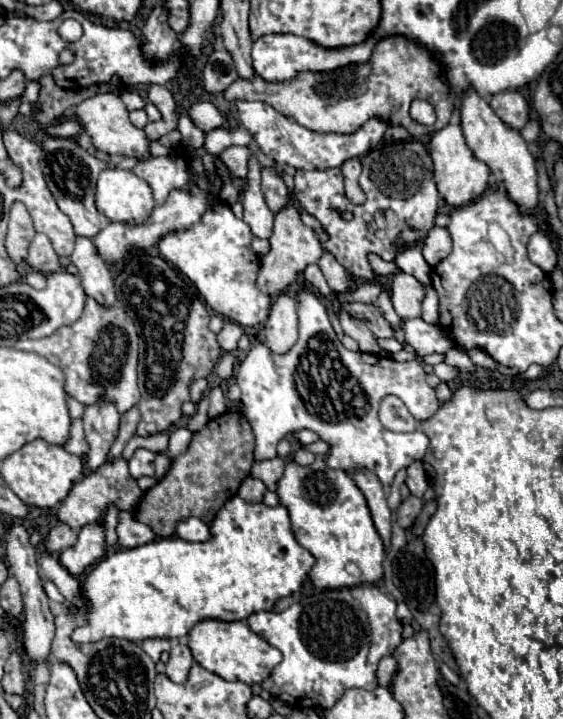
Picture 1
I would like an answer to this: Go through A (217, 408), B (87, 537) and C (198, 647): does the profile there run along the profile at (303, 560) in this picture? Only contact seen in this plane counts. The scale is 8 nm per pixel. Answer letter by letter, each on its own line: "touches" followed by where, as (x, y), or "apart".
A: apart
B: touches (95, 563)
C: touches (213, 619)

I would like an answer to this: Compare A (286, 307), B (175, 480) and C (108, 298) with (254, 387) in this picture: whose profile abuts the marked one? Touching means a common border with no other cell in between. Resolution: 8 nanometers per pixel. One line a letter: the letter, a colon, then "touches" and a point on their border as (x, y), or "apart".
A: touches (297, 334)
B: touches (253, 435)
C: apart

